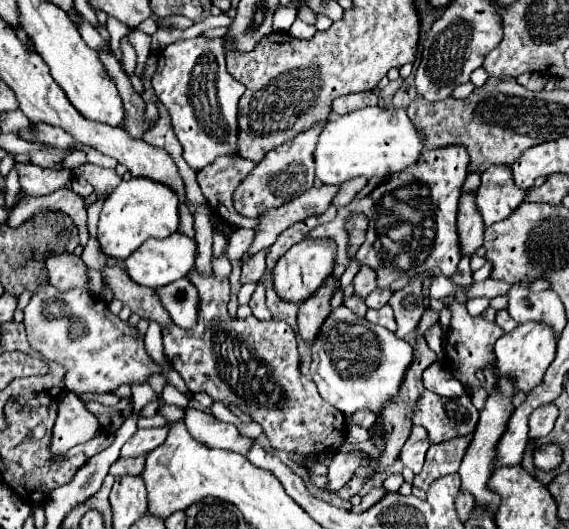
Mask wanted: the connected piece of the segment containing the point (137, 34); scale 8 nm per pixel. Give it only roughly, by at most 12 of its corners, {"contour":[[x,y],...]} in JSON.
{"contour":[[133,30],[129,42],[137,54],[135,75],[140,79],[150,55],[151,36]]}

